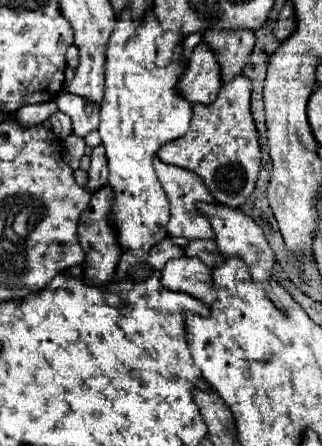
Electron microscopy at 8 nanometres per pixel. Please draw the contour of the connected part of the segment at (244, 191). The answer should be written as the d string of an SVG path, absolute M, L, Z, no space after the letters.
M246 76L234 78L228 86L222 86L212 104L194 106L190 130L176 142L164 144L158 154L164 164L180 166L198 174L216 202L228 208L240 208L254 192L262 162L260 134L250 112L250 92L252 82Z

